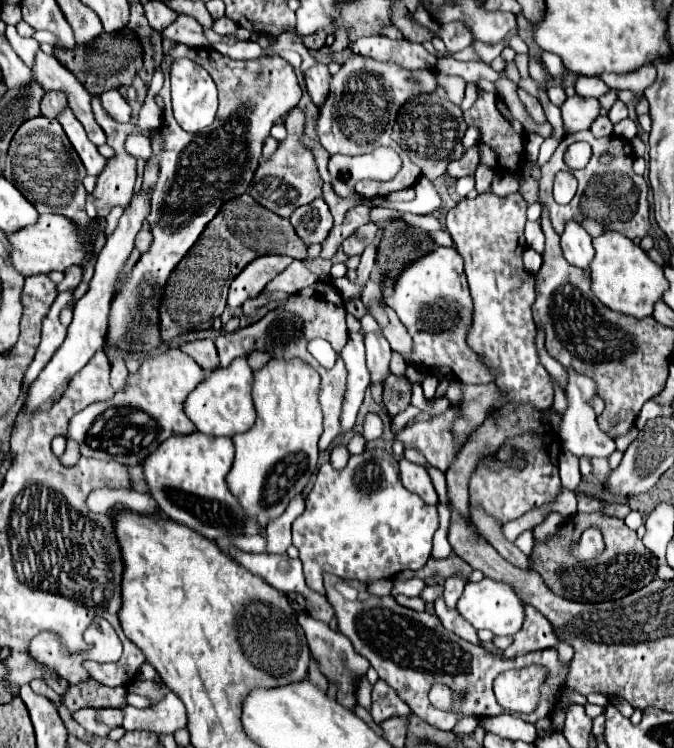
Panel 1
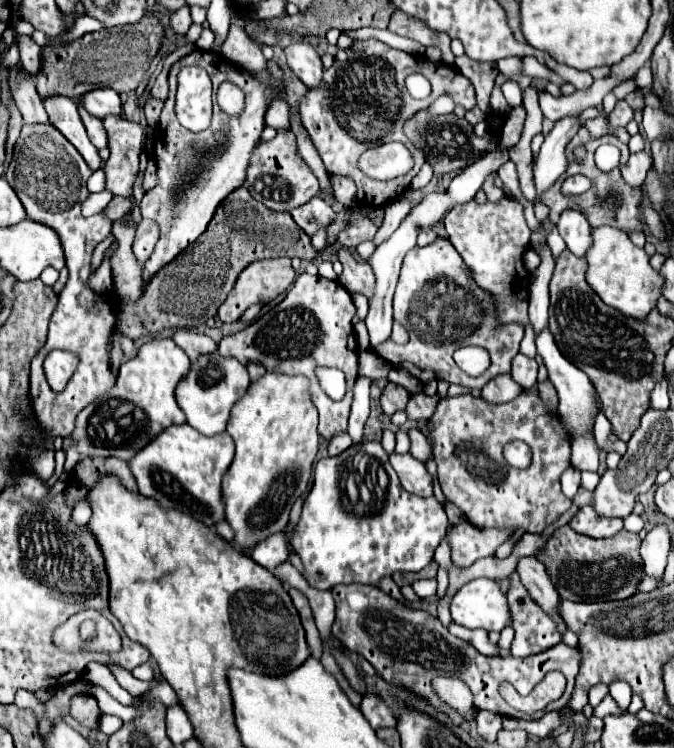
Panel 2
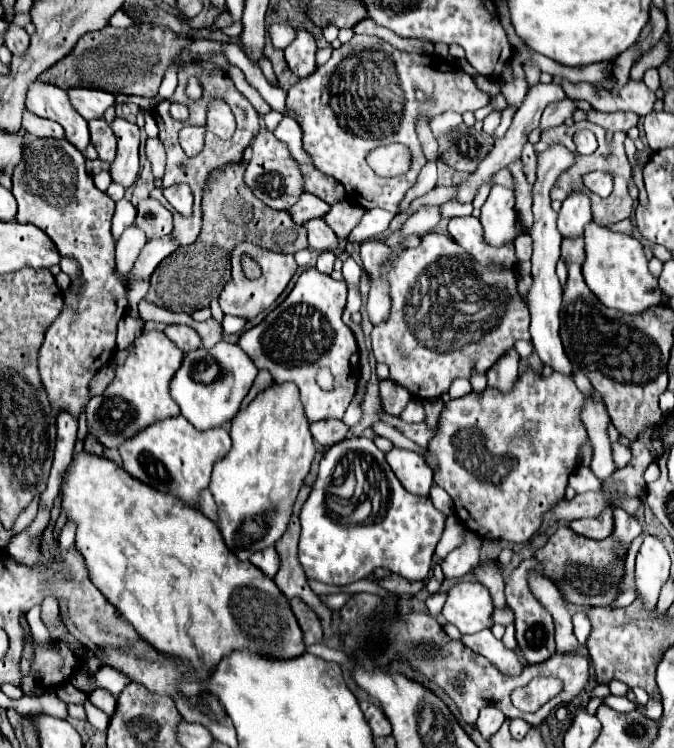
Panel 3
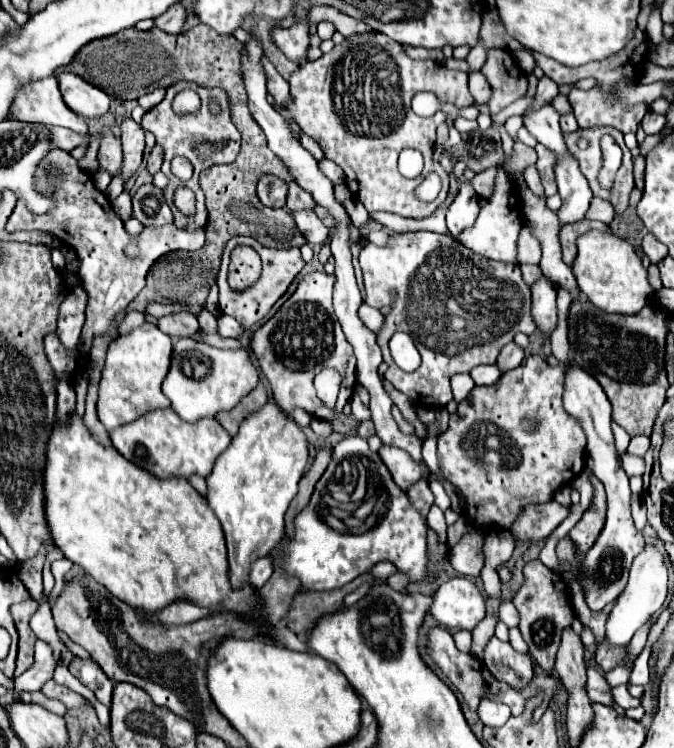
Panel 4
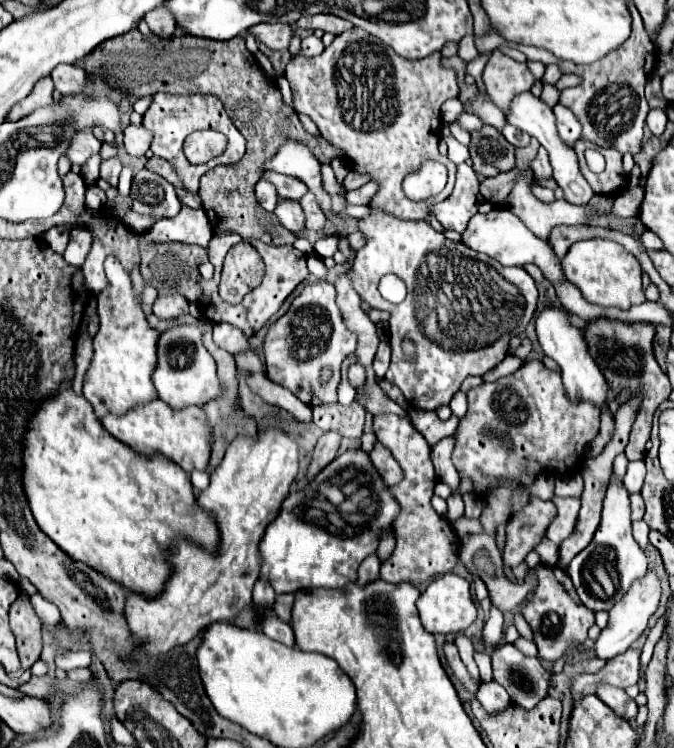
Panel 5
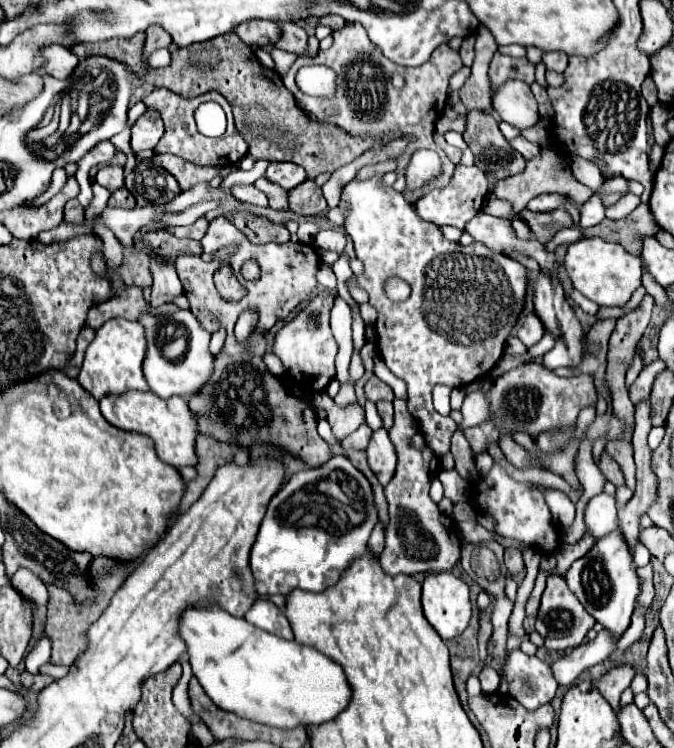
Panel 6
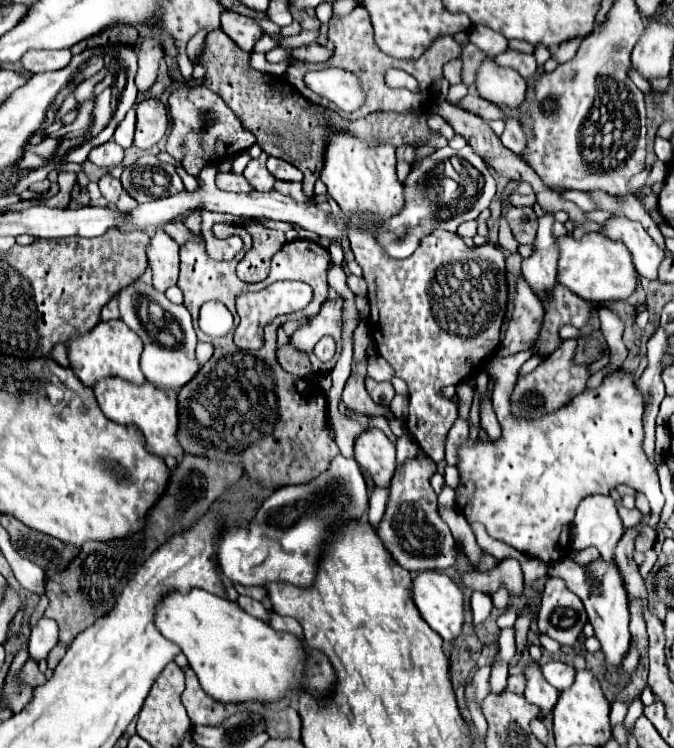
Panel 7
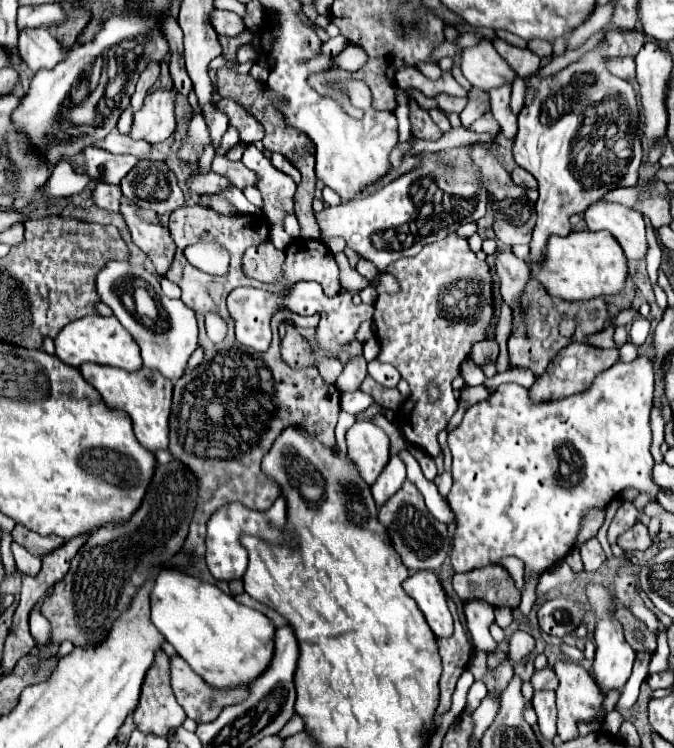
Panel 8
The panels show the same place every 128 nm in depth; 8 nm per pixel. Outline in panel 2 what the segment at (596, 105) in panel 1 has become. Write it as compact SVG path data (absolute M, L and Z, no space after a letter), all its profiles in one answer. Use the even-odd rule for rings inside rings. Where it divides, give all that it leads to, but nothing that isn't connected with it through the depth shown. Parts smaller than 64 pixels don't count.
M578 116L562 118L554 124L552 132L546 136L546 140L536 156L536 164L534 164L534 182L536 182L538 194L542 194L550 184L554 184L558 180L560 174L564 174L564 170L568 166L564 148L580 128L582 128L582 124L580 124Z

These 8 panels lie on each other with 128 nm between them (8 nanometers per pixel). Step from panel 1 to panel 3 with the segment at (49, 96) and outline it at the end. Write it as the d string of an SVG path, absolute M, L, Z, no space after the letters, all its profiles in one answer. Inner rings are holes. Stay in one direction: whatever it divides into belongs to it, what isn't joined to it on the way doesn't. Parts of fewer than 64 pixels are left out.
M132 24L128 28L104 26L102 30L84 34L74 50L60 62L44 70L40 82L50 82L58 88L98 88L112 94L136 94L154 98L160 88L164 70L178 52L188 48L192 38L178 38L170 28L158 24Z

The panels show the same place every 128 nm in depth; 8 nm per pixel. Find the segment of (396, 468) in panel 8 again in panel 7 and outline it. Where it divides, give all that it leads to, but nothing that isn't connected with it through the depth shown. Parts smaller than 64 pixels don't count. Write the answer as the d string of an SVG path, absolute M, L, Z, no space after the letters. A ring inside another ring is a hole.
M408 434L398 438L396 442L396 465L400 466L405 460L416 457L418 450L418 443ZM376 488L370 494L370 510L368 510L368 522L378 530L378 522L384 516L386 510L386 502L388 502L388 488Z

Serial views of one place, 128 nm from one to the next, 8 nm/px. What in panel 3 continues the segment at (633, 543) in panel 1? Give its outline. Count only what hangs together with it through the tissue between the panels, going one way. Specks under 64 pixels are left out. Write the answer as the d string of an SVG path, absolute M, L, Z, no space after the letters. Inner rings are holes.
M562 524L548 542L536 550L534 558L542 564L544 574L558 584L566 602L574 606L608 606L620 594L624 560L614 562L614 538L590 540Z

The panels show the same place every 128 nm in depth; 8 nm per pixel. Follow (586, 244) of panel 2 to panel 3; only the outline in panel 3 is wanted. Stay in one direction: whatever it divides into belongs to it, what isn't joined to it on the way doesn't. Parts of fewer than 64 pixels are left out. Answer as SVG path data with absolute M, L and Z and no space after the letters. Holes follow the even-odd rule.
M574 192L562 202L562 208L558 212L558 232L564 238L578 238L590 220L590 198L582 192Z

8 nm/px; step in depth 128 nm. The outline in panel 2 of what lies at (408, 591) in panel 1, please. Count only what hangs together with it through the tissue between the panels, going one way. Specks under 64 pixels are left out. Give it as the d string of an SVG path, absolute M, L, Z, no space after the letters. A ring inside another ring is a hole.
M418 580L418 582L412 584L412 590L420 598L430 598L436 592L436 580Z

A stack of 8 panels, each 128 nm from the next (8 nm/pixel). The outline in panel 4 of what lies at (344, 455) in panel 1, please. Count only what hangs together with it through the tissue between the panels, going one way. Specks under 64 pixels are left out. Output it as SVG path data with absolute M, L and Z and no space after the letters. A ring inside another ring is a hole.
M312 418L310 428L314 430L316 436L322 436L322 438L326 438L326 436L330 436L330 434L334 432L334 428L332 428L330 422L326 422L326 420L316 420L316 418Z

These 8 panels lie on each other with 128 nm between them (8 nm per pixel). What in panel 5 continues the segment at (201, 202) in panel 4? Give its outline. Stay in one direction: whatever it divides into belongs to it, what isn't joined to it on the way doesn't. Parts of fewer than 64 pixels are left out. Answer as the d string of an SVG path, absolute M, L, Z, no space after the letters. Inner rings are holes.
M158 92L154 96L152 106L148 108L148 112L142 118L142 126L146 126L154 134L152 152L156 156L168 160L174 166L174 170L176 170L176 174L178 174L184 190L192 192L192 194L198 192L200 176L204 172L208 172L210 168L220 166L220 164L236 164L244 156L244 152L246 152L246 140L244 140L244 136L236 130L236 126L228 118L228 114L226 114L220 98L212 96L212 94L166 94L166 92ZM204 128L212 128L212 130L218 130L218 132L226 134L228 136L228 148L226 148L226 152L222 156L212 158L206 164L190 166L190 162L186 160L186 156L182 152L182 144L184 144L184 140L186 140L188 134L192 134L192 132L197 130L204 130Z

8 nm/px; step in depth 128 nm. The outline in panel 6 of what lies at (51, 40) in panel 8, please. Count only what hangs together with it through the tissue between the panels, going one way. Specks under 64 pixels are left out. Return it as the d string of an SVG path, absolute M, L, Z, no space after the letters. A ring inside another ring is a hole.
M50 46L44 50L44 56L46 56L46 66L44 70L58 78L58 80L66 80L72 76L74 68L78 66L78 56L74 56L70 50L64 50L62 46Z

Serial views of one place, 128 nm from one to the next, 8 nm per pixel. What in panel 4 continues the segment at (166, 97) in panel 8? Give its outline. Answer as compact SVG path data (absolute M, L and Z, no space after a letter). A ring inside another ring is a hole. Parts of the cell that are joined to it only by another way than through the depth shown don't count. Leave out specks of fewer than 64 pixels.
M124 118L120 124L120 130L122 130L120 138L122 138L124 160L122 160L122 170L112 176L112 182L108 190L104 192L110 200L114 200L124 190L126 182L136 174L142 162L142 152L144 152L144 132L140 124L136 124L132 118Z

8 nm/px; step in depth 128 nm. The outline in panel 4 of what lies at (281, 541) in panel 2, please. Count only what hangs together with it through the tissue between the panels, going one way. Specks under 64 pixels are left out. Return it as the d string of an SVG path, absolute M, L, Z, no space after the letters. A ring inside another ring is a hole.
M262 556L262 558L252 562L252 566L250 566L250 582L252 582L252 586L262 588L268 582L270 576L272 576L272 558L270 556Z

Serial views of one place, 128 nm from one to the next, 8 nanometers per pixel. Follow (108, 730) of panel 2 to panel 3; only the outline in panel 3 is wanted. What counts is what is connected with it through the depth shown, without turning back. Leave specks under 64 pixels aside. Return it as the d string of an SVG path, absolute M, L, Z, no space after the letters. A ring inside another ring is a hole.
M90 700L84 704L84 708L86 708L86 714L88 714L88 722L90 722L96 730L106 732L108 724L110 724L110 716L108 716L108 714L104 714L102 710L98 710L96 706L92 706L92 702L90 702Z

